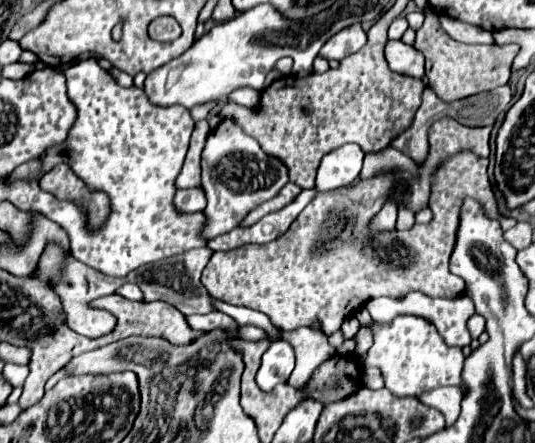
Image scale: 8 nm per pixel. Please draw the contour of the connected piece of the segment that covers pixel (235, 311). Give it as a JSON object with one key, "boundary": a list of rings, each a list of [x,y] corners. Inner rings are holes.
{"boundary":[[[210,296],[210,302],[212,302],[212,306],[214,306],[216,310],[226,312],[228,316],[232,316],[232,318],[238,322],[238,326],[258,326],[258,328],[266,330],[266,332],[272,336],[272,340],[276,340],[276,338],[278,338],[278,328],[276,328],[276,326],[272,326],[272,322],[270,322],[264,314],[254,312],[254,310],[250,310],[250,308],[224,304],[222,300],[218,300],[218,298],[214,298],[214,296]]]}

